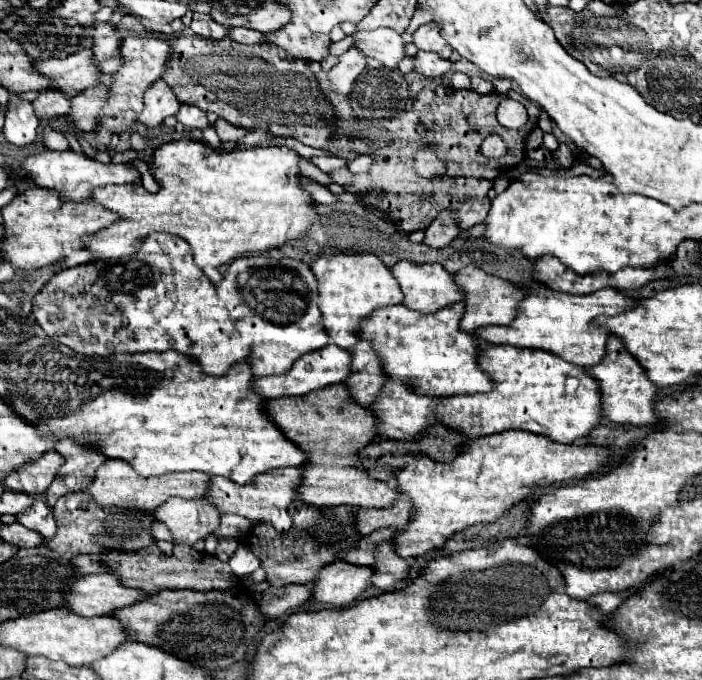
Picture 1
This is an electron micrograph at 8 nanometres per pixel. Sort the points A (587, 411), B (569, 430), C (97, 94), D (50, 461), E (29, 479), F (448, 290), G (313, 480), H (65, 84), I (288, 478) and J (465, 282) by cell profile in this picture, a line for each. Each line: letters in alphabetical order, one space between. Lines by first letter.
A B
C
D E
F
G
H
I
J

